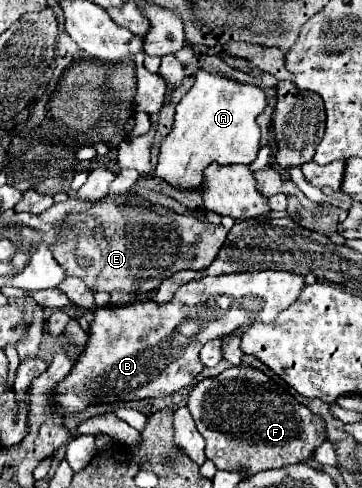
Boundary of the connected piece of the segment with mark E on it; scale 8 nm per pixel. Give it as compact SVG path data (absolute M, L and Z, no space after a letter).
M127 192L123 196L105 196L89 212L69 214L65 218L65 222L71 226L75 226L75 220L87 220L87 224L99 224L99 220L103 220L103 224L107 224L107 228L119 228L117 234L113 234L109 238L93 240L91 236L75 236L75 238L67 238L67 240L55 244L55 248L51 248L57 264L65 270L67 276L81 278L87 284L87 288L93 292L109 292L109 294L111 292L145 294L145 292L157 290L165 278L177 274L181 270L203 272L215 260L217 252L221 250L221 246L227 238L227 230L223 226L199 222L197 218L191 218L191 216L179 216L173 210L167 210L159 204L151 204L145 198L135 196L131 192Z

